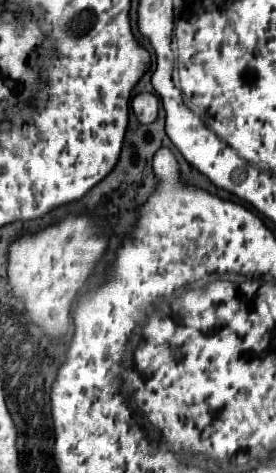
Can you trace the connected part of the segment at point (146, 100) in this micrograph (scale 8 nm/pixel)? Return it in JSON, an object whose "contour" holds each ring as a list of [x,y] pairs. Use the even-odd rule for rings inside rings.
{"contour":[[[139,93],[133,97],[131,107],[141,123],[153,123],[159,113],[159,101],[153,93]]]}

